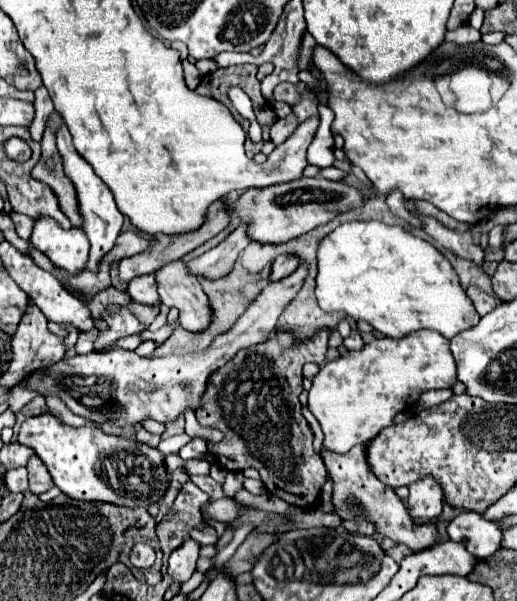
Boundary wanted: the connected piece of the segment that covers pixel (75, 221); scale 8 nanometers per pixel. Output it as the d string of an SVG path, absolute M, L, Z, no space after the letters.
M52 111L52 115L46 121L44 137L42 137L42 157L38 165L32 169L32 177L38 181L44 181L54 189L58 195L62 211L72 219L72 225L80 227L80 215L78 215L78 203L76 203L76 191L70 179L62 171L62 157L58 155L58 149L54 147L54 129L58 125L64 125L62 115Z

